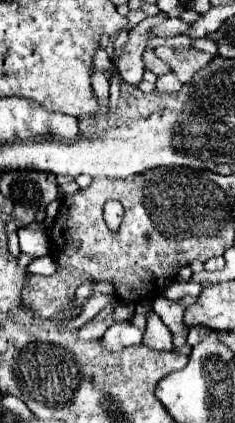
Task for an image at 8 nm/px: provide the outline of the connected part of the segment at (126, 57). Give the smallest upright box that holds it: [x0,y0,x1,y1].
[115,16,165,86]

